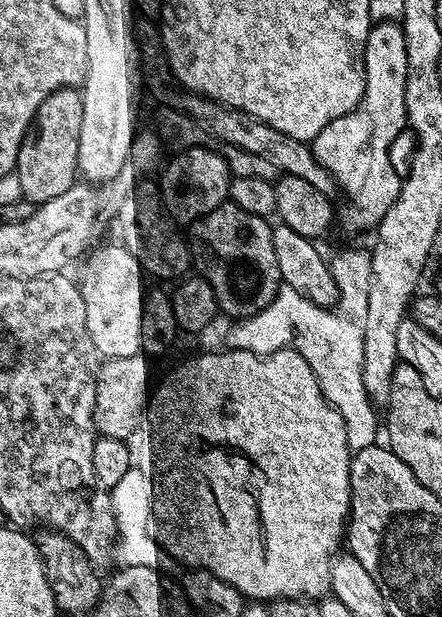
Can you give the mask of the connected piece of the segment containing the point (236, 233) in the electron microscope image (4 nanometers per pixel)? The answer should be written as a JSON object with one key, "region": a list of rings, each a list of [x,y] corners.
{"region":[[[224,202],[213,211],[208,211],[192,224],[187,234],[187,246],[192,266],[197,267],[196,274],[208,281],[215,293],[217,310],[223,316],[230,315],[230,320],[246,319],[259,313],[277,295],[281,274],[275,261],[273,245],[273,227],[263,215],[252,215],[239,209],[234,203]]]}

